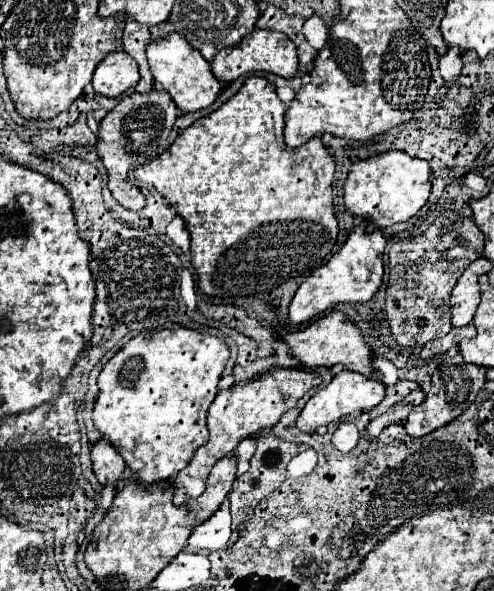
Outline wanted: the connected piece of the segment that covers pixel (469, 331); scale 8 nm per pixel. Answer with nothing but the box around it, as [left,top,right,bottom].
[420,325,476,359]

